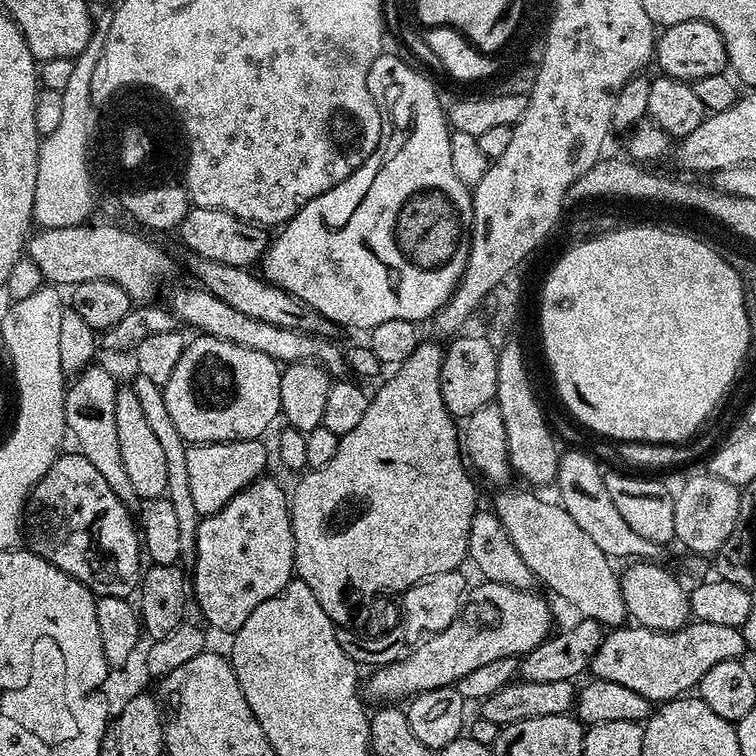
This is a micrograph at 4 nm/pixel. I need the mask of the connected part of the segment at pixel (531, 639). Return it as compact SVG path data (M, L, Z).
M487 582L481 585L481 588L471 589L460 615L446 626L446 630L419 641L413 652L411 649L394 663L379 665L373 671L376 673L366 680L367 695L369 692L374 699L380 700L376 702L400 702L419 692L456 686L478 666L498 658L519 658L548 639L552 612L542 597L535 596L535 591Z

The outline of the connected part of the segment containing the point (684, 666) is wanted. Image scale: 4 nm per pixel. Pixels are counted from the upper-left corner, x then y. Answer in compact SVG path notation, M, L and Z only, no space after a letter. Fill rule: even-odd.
M696 620L695 622L689 622L684 625L683 628L674 630L673 632L656 632L653 628L642 628L639 626L616 626L611 629L605 635L604 641L598 646L598 650L594 654L592 663L590 665L590 672L597 680L605 680L606 682L618 682L618 686L626 686L629 690L634 690L634 694L642 694L642 698L653 702L667 702L669 700L675 700L683 697L685 694L697 687L700 683L700 679L706 674L706 670L711 670L714 666L718 666L718 662L730 662L731 660L740 660L745 655L746 649L744 647L744 633L741 629L731 628L730 626L714 626L714 622L702 622Z

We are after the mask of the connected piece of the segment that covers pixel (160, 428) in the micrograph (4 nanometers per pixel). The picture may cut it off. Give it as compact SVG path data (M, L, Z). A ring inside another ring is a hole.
M137 375L135 379L136 381L131 381L130 387L134 390L134 394L138 394L138 402L144 411L146 423L150 425L151 432L157 436L166 457L166 486L168 487L166 498L170 506L174 506L174 514L178 518L178 535L182 537L180 560L185 565L192 566L196 562L196 531L202 518L198 510L194 510L194 497L190 495L190 473L186 471L186 454L189 445L182 438L182 434L178 434L178 426L166 406L163 387L150 382L150 378L145 376Z

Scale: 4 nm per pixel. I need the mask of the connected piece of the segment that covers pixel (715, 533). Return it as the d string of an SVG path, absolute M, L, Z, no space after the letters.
M711 474L692 476L675 493L674 530L676 540L684 543L692 554L714 554L730 538L734 522L738 522L740 488Z

